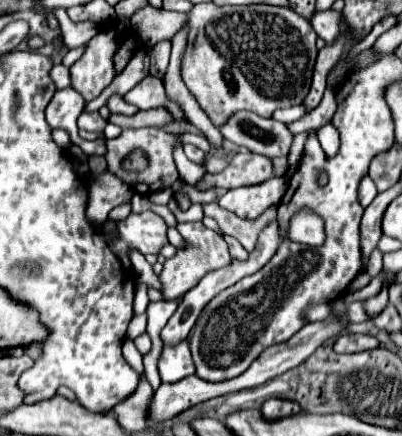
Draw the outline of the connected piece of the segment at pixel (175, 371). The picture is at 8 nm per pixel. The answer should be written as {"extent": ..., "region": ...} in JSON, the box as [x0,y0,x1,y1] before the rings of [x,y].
{"extent":[159,341,195,383],"region":[[[181,341],[175,347],[163,349],[163,355],[159,359],[159,375],[163,383],[175,383],[187,375],[195,373],[195,363],[189,351],[187,341]]]}

